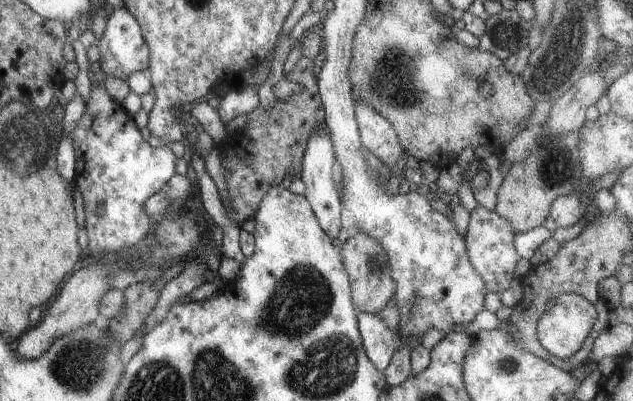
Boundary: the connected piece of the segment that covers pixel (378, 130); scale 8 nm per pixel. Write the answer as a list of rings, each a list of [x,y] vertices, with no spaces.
[[[364,100],[355,101],[355,118],[364,149],[381,159],[388,169],[394,169],[404,149],[393,125]]]

